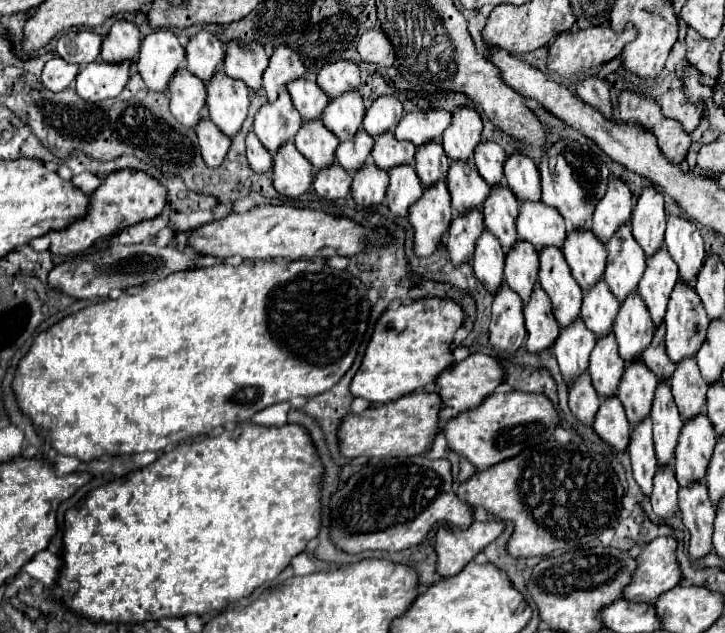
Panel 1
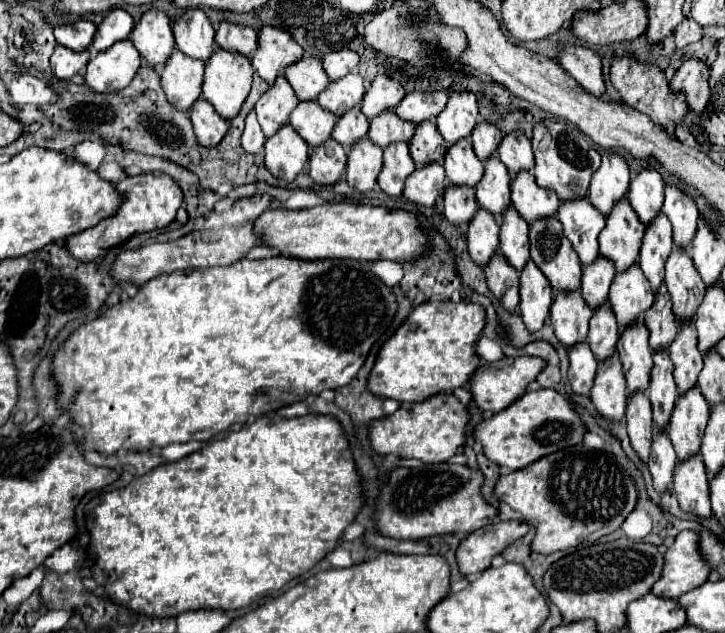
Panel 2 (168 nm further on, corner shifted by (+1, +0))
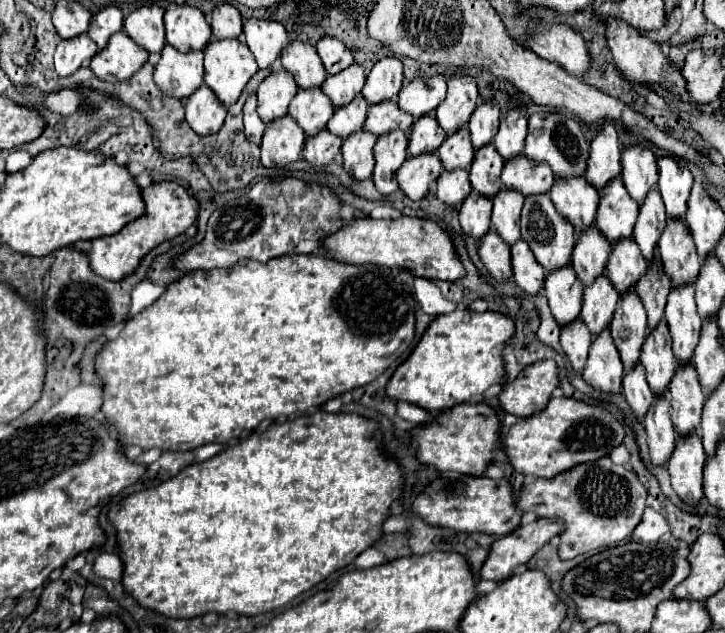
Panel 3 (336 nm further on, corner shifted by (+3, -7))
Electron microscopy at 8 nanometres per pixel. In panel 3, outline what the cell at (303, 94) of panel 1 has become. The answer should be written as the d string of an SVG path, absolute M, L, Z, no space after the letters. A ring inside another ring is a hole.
M290 41L280 55L282 67L292 73L300 87L320 87L326 79L326 69L314 45L306 41Z

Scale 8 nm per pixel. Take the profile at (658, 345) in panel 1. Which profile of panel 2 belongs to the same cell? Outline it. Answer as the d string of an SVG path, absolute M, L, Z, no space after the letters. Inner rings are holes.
M660 286L658 296L652 304L652 308L646 312L644 316L644 324L650 332L650 348L652 352L662 350L662 348L670 348L670 344L676 338L676 330L678 330L678 322L672 314L672 306L670 306L670 296L666 286Z

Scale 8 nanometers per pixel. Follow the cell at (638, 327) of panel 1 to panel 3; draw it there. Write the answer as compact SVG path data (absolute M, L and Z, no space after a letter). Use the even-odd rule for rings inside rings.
M620 241L620 245L612 245L612 257L608 257L606 275L608 275L610 281L614 283L616 291L618 291L618 293L624 293L624 291L628 291L630 287L636 285L636 281L644 275L646 267L648 267L648 263L644 261L638 245L636 245L634 241Z

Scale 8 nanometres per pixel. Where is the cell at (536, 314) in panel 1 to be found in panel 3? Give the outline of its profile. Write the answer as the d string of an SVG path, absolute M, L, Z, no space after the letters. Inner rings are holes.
M524 239L512 245L512 273L514 273L516 285L524 293L536 295L542 291L546 271L536 261L534 253L528 249L528 243Z

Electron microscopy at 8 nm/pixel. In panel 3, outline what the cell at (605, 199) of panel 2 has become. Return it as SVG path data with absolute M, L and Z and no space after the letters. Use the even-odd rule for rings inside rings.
M606 121L598 135L590 143L588 155L588 169L586 179L596 187L602 189L610 179L620 175L620 143L616 127Z

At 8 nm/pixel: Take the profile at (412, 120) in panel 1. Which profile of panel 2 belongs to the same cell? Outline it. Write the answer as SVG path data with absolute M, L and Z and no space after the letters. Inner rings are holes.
M444 90L440 92L410 92L404 96L404 100L396 106L396 114L406 120L406 122L414 122L416 126L426 122L426 120L434 120L446 106L448 94Z

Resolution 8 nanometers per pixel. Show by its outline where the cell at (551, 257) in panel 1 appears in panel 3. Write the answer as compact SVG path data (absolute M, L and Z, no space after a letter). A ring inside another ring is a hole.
M542 193L540 197L528 197L524 201L522 237L528 241L532 253L536 255L538 263L546 271L554 271L554 269L560 269L570 263L572 249L576 243L574 229L572 229L572 225L568 225L568 221L564 221L564 217L560 217L560 213L556 213L556 207L552 205L552 199L546 193Z

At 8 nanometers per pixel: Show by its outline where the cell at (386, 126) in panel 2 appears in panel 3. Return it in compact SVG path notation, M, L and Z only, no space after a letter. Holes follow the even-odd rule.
M382 101L380 105L370 105L368 107L368 117L364 123L364 129L382 135L394 129L402 129L408 131L410 125L414 123L414 119L404 113L394 101Z

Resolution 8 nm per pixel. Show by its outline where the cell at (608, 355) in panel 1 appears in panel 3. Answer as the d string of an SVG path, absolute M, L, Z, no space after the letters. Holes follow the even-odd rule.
M606 275L596 277L596 281L592 281L592 285L584 287L580 317L588 325L592 335L598 335L604 327L608 327L618 299L620 299L620 295L616 293L616 289L612 289L612 283L608 281Z

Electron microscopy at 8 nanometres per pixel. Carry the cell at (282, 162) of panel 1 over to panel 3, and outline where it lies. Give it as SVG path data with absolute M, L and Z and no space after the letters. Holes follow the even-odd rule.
M284 115L280 121L270 121L260 143L262 165L268 169L282 169L298 161L304 141L304 131L296 125L296 121L292 121L292 117Z

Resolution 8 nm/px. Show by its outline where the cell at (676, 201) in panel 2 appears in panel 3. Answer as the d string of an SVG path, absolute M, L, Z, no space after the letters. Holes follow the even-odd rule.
M674 155L658 157L658 173L658 187L662 191L666 213L670 217L684 217L688 209L686 201L690 197L690 187L694 181L692 173Z

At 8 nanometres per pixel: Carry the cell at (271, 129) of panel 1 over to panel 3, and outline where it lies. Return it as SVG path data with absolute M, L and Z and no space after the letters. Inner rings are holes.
M280 69L276 73L268 73L262 83L258 85L258 115L264 123L270 123L272 119L278 119L288 113L288 105L292 97L296 95L298 85L294 77Z

